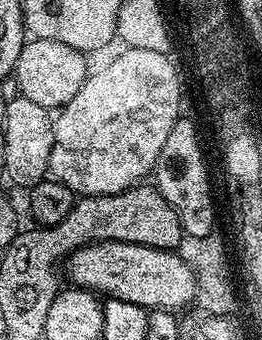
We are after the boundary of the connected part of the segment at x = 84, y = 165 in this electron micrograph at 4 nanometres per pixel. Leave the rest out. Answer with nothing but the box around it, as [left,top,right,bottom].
[48,47,182,197]

